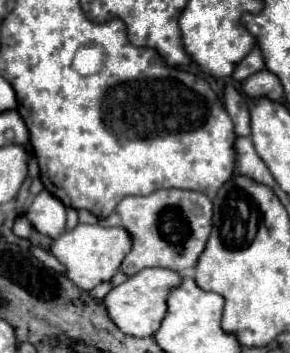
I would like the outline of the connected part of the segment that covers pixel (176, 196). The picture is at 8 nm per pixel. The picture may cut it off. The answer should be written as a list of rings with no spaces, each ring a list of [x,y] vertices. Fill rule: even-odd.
[[[159,189],[143,197],[125,197],[117,205],[117,209],[105,219],[97,219],[85,209],[79,211],[81,223],[89,223],[89,225],[99,223],[103,227],[123,227],[129,233],[133,245],[121,263],[121,271],[125,275],[135,275],[145,267],[163,267],[175,273],[195,267],[199,261],[199,255],[203,253],[207,245],[207,239],[211,233],[211,219],[213,219],[211,199],[207,203],[207,195],[197,191],[187,191],[187,189]]]

